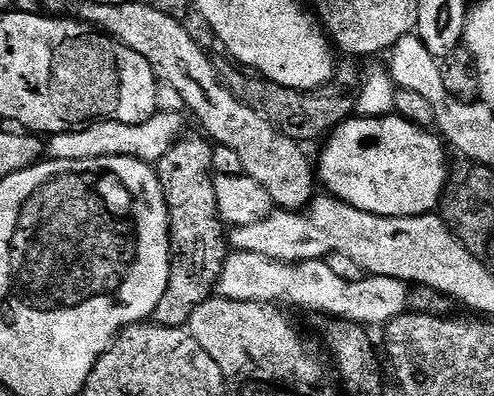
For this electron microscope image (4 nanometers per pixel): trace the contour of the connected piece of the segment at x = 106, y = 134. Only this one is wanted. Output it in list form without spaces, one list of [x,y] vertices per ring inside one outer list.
[[[157,112],[141,124],[121,124],[117,120],[92,122],[69,132],[52,134],[46,139],[45,154],[48,159],[89,160],[101,156],[129,156],[148,164],[158,164],[161,156],[173,148],[173,144],[184,137],[183,118],[179,114]]]

